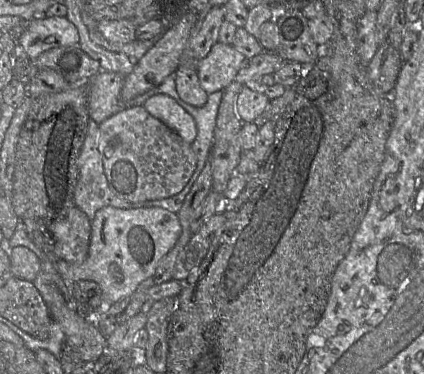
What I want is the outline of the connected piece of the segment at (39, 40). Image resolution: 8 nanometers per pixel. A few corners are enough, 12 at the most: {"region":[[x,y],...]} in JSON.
{"region":[[67,17],[32,18],[18,40],[30,59],[78,44]]}

